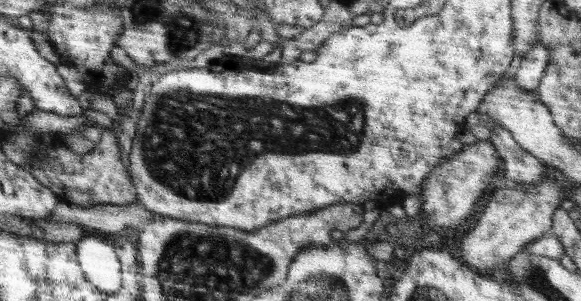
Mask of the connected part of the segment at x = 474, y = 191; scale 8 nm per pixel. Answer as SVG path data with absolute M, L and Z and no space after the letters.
M481 140L473 146L467 145L465 147L464 151L461 151L459 154L456 154L454 156L454 158L447 159L445 161L444 166L435 167L435 169L433 171L431 171L429 177L426 179L425 185L422 187L421 210L422 210L422 212L425 212L425 214L428 214L428 218L429 218L428 223L430 224L432 230L437 231L436 229L433 229L433 228L453 228L453 229L455 229L456 226L461 225L462 222L465 222L465 220L467 220L467 217L469 217L469 215L471 215L471 213L473 213L473 205L475 205L475 201L477 201L477 199L479 199L479 197L481 197L481 193L483 193L483 189L485 189L485 187L487 187L487 183L489 183L489 181L491 181L491 177L493 177L493 173L495 173L495 171L497 171L497 161L499 161L499 159L497 159L497 153L495 153L495 149L493 149L493 145L487 140Z

